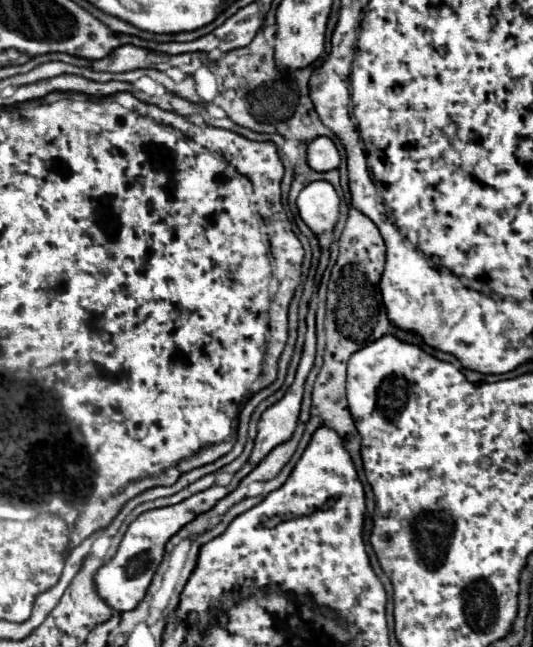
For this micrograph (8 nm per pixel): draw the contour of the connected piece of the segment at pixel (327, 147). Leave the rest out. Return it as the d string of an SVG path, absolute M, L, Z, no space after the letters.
M317 137L309 143L307 149L309 167L313 171L331 171L339 167L339 151L329 137Z

